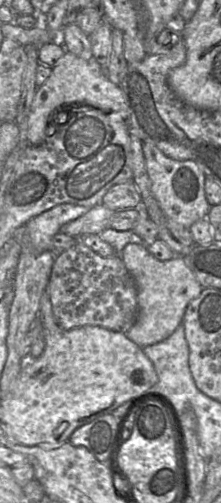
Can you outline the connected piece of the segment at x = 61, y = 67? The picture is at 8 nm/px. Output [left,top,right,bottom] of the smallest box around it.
[28,51,129,146]

